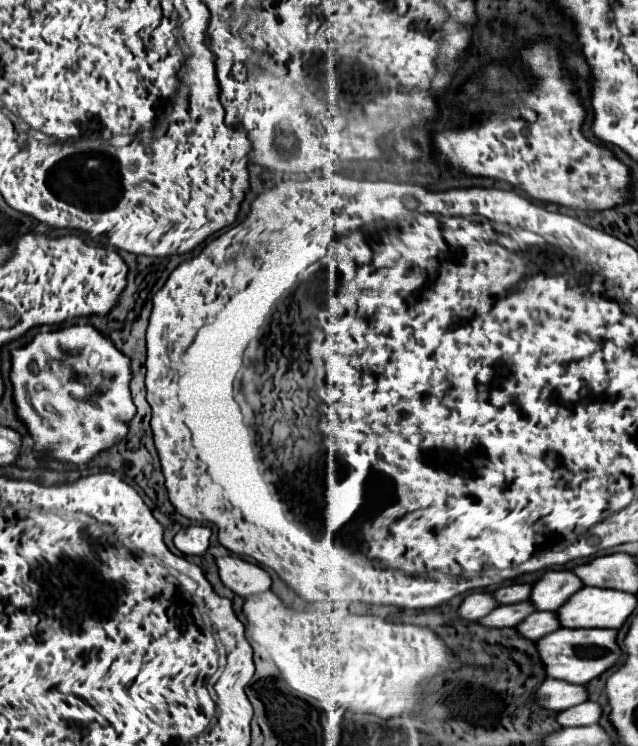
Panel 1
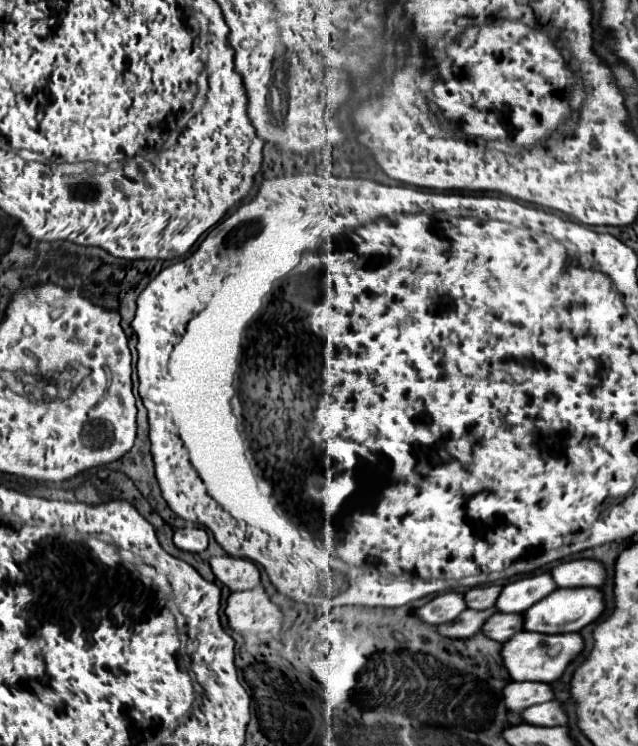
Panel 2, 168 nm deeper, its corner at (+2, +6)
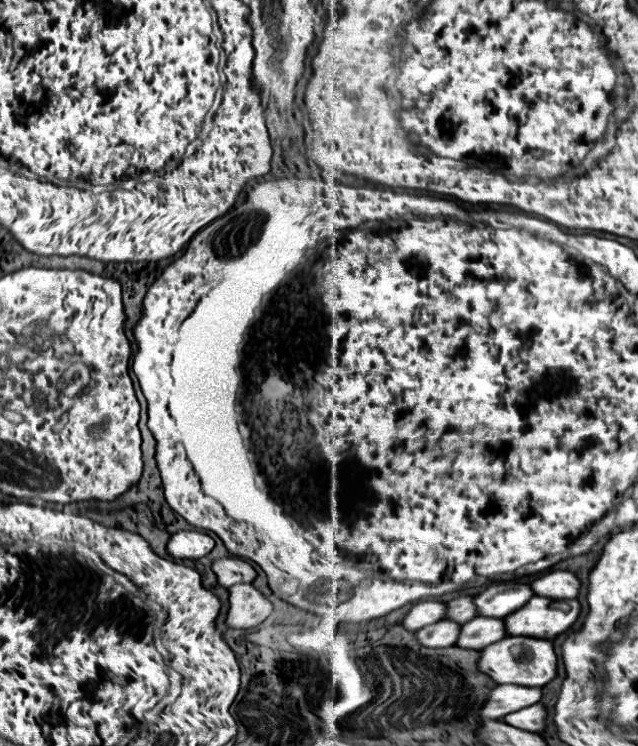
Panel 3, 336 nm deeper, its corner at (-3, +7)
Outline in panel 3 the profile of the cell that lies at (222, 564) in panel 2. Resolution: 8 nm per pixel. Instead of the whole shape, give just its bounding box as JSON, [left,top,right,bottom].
[212,557,256,587]

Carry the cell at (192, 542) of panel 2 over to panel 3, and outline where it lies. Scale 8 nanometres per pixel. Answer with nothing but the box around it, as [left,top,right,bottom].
[168,531,214,559]

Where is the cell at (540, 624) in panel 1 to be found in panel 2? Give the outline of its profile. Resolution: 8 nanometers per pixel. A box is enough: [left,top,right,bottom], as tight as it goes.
[481,614,523,642]

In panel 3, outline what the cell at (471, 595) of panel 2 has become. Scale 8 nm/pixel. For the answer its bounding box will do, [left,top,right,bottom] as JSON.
[448,595,478,625]

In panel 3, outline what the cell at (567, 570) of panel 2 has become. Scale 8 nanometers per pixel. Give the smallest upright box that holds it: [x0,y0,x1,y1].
[532,569,580,599]

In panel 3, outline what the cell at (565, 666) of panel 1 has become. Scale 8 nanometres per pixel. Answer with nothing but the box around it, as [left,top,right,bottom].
[480,637,558,687]

